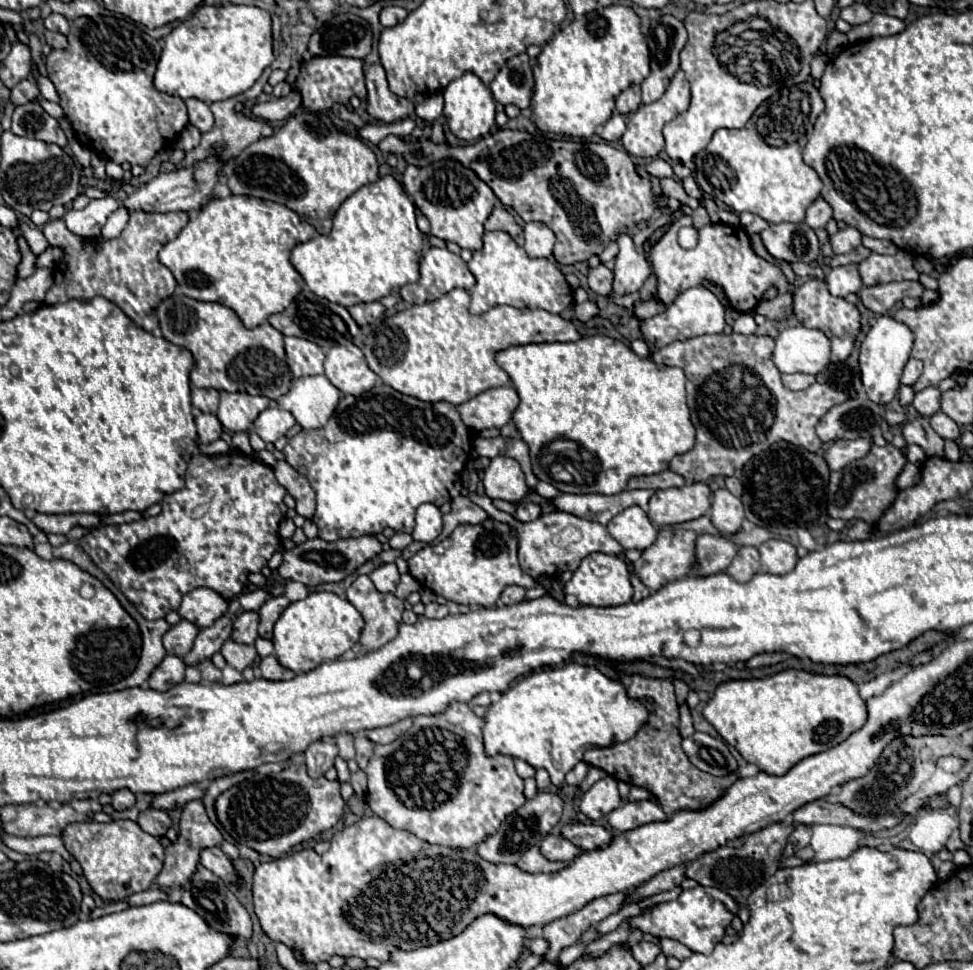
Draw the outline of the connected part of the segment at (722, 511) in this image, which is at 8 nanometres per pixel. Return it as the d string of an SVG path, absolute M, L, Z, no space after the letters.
M717 489L713 493L713 507L711 507L711 521L721 533L735 533L741 529L743 521L743 503L731 491Z

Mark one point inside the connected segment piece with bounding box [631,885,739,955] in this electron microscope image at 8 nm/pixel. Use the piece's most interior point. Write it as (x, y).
(698, 917)

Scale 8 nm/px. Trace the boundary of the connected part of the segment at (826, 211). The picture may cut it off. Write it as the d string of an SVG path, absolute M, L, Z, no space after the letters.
M815 199L809 209L807 209L807 217L805 217L805 223L811 227L811 229L817 229L817 227L825 227L827 221L831 219L831 207L825 199Z

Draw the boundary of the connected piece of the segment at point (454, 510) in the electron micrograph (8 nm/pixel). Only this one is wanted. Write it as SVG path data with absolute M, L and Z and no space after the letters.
M459 495L451 500L451 511L443 517L443 528L436 544L449 537L449 533L457 525L465 525L465 523L477 525L477 523L483 523L485 519L487 519L487 513L481 507L477 507L468 497Z

